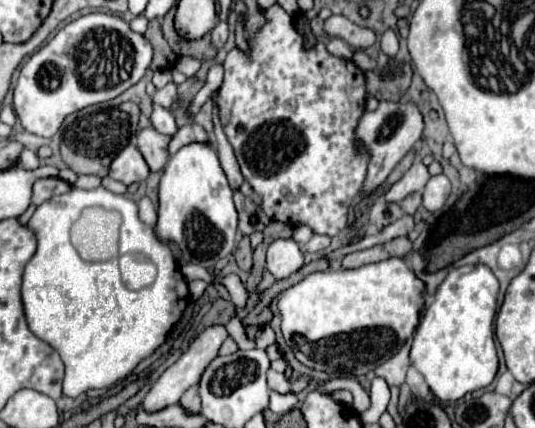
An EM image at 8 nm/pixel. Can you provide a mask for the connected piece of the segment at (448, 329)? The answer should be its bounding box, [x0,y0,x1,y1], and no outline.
[411,265,499,401]

